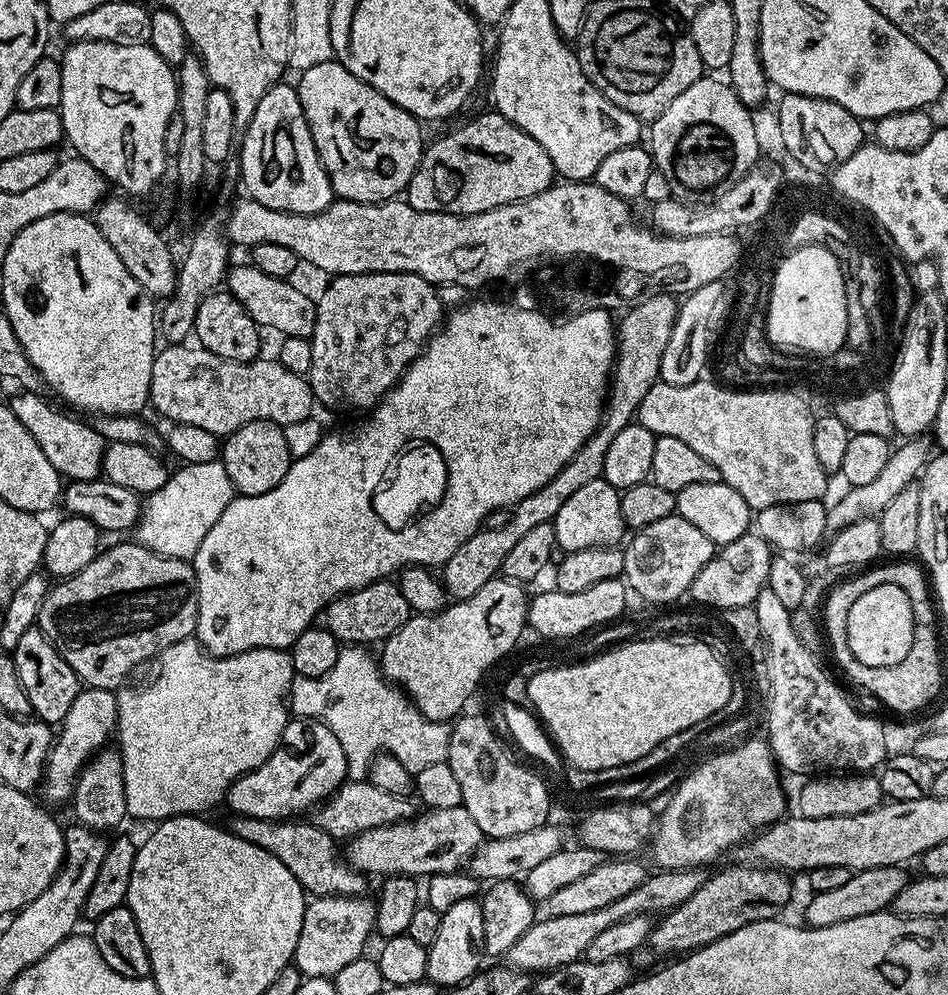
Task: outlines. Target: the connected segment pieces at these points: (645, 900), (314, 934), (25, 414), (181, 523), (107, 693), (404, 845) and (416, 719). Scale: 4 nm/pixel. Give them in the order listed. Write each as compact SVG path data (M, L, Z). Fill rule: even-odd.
M666 868L656 870L645 875L642 886L638 890L630 890L630 894L618 898L618 902L610 902L610 906L602 906L602 910L590 910L590 914L551 914L537 919L536 923L510 946L506 954L507 967L516 968L519 972L529 974L543 974L554 970L563 964L569 964L583 957L586 946L602 934L602 930L610 930L618 922L622 922L631 916L646 916L649 914L667 914L672 909L682 906L698 886L702 886L706 879L705 873L699 868Z
M318 896L309 899L302 918L302 934L298 934L294 967L304 978L334 978L342 966L365 955L368 935L373 935L375 927L375 903L364 896Z
M18 392L8 407L22 426L30 431L38 446L46 454L50 466L58 470L58 474L65 481L73 480L98 480L104 470L104 450L106 441L98 430L94 430L87 419L75 420L67 411L59 412L54 405L48 404L41 393Z
M223 459L184 464L169 475L162 490L147 493L142 504L140 523L134 529L135 539L159 556L191 561L198 546L202 546L202 538L210 534L210 526L222 518L222 510L226 510L233 499L234 489Z
M85 687L74 698L74 706L70 706L70 714L66 714L63 724L59 725L58 735L48 754L48 767L42 781L42 793L44 792L43 799L49 805L60 804L63 800L64 803L71 801L80 771L96 752L109 743L115 731L116 692L107 688Z
M453 806L451 810L430 808L399 824L358 834L353 840L347 841L346 859L353 868L369 877L427 878L443 872L461 871L485 839L482 830L478 830L478 822L470 818L463 806Z
M344 646L338 662L322 678L293 675L291 715L325 724L338 738L338 746L348 759L349 780L369 779L372 759L379 752L389 752L408 774L447 761L451 727L442 720L427 720L407 695L386 679L377 657L368 652L360 646Z

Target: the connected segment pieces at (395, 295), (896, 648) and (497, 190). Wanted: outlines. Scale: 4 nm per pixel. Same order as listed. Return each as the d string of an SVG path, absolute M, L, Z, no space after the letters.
M405 272L346 274L331 277L327 283L324 293L316 300L317 322L311 336L314 358L310 361L307 382L317 405L371 410L400 383L404 371L415 362L437 331L442 320L437 285L426 278L418 278L418 274Z
M886 584L867 591L854 602L846 623L846 634L854 658L866 666L881 668L893 666L912 652L914 630L918 623L916 612L912 609L909 589L902 585Z
M489 110L425 147L408 183L406 202L423 212L482 214L542 194L542 190L552 187L555 176L550 154L501 112Z

